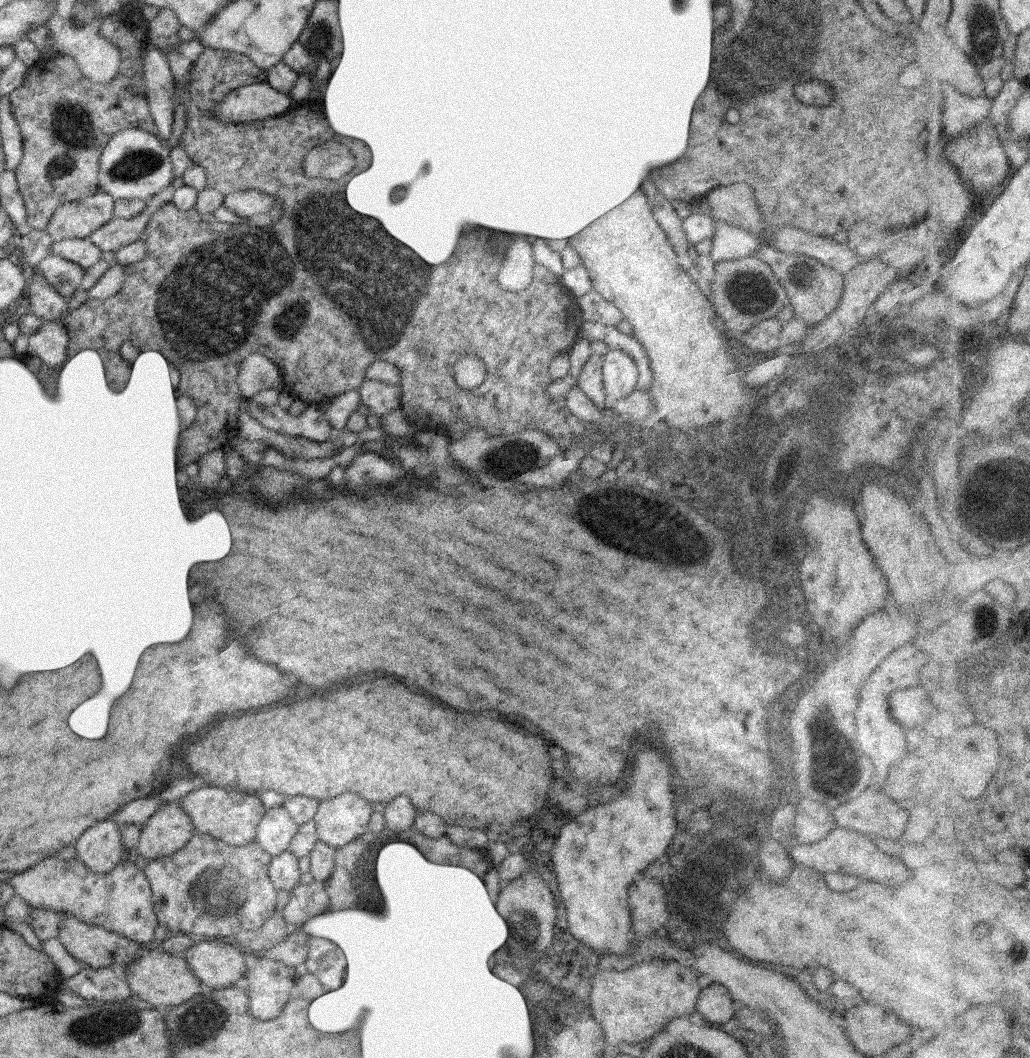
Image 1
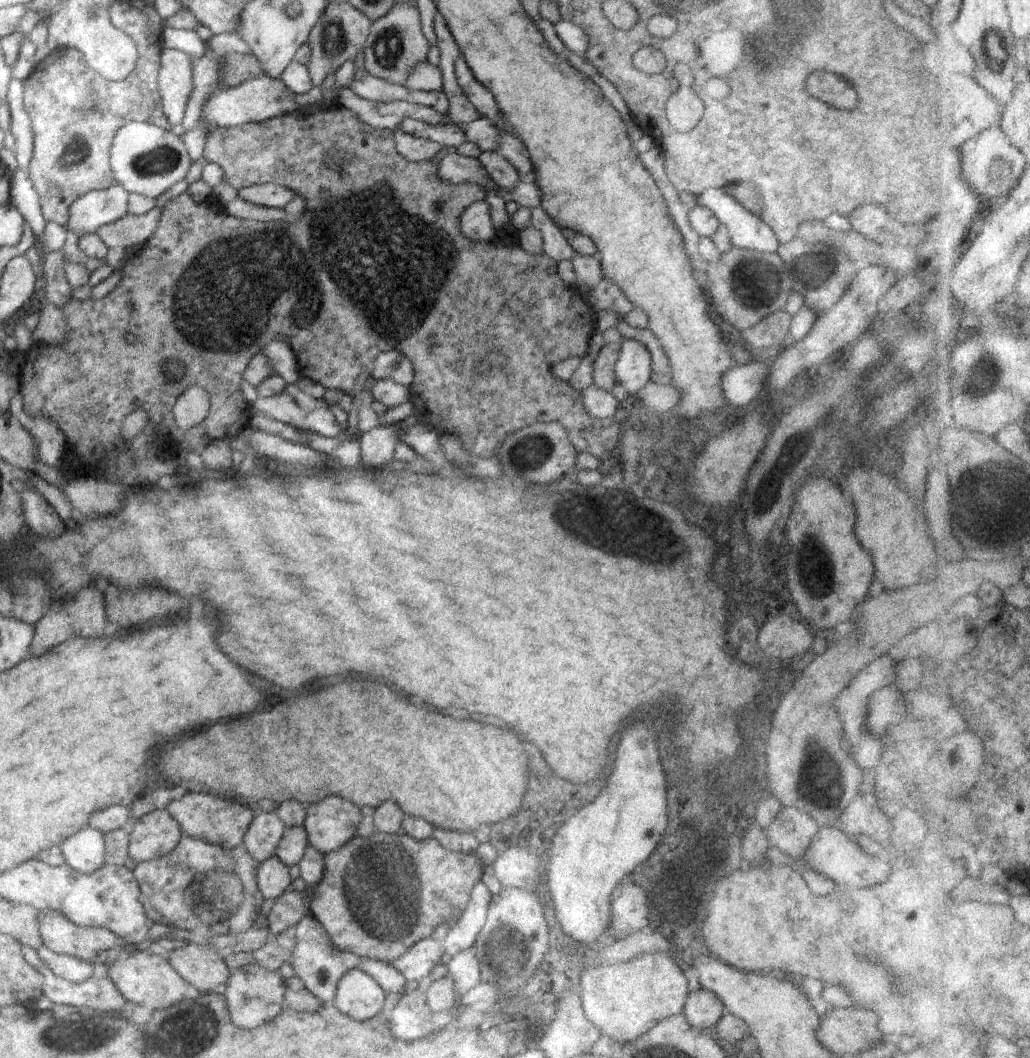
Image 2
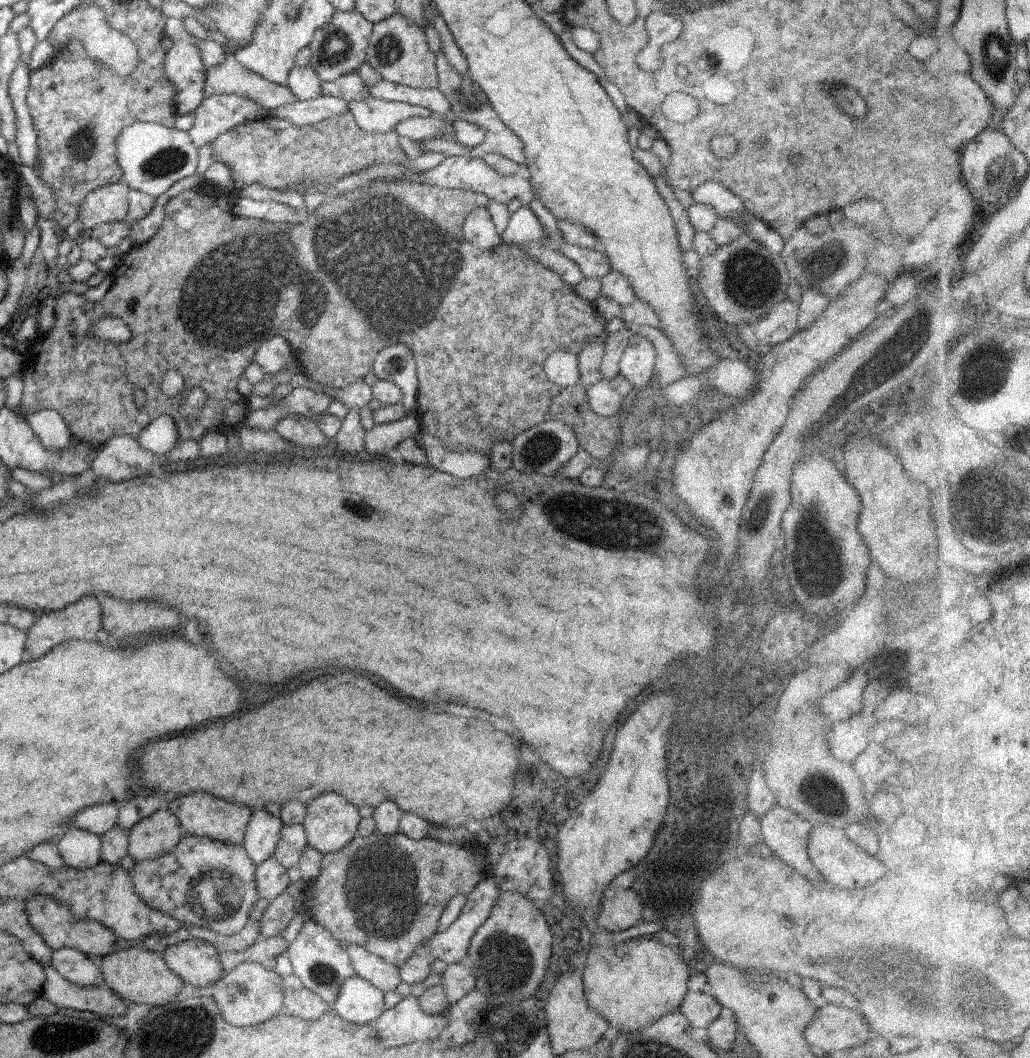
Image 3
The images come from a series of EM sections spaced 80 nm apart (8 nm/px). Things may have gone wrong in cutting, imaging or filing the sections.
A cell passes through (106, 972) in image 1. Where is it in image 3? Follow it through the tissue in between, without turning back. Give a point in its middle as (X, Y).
(102, 1000)

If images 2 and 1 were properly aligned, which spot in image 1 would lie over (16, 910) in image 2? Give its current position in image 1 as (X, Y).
(26, 905)

